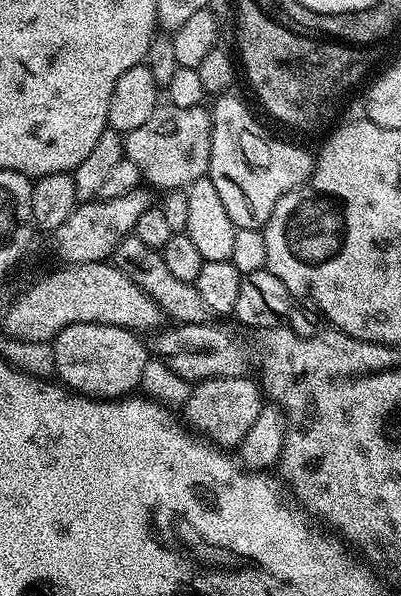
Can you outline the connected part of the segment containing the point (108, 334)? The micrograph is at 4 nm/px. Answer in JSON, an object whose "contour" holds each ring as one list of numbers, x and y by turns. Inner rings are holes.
{"contour":[[75,323,63,327,52,339,53,369,60,384,74,393,83,393,102,399,116,399,132,394,141,384,141,376,151,359,138,334,131,329]]}

